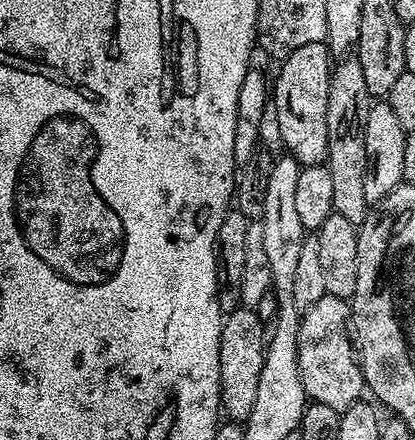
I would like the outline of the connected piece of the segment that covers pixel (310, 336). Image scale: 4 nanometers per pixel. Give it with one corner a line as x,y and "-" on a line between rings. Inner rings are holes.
324,294
300,316
298,333
298,369
302,373
305,396
311,402
330,405
330,409
344,412
350,405
361,402
366,384
357,352
348,330
349,300

